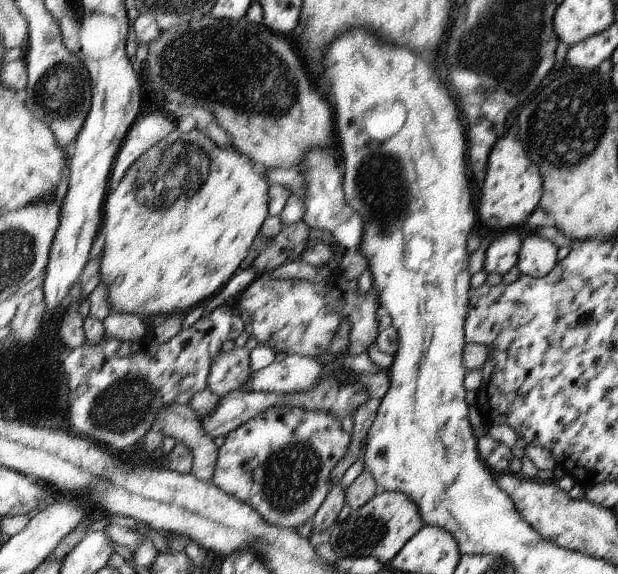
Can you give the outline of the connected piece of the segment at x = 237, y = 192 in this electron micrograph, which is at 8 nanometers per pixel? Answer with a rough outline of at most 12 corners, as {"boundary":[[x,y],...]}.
{"boundary":[[173,129],[107,197],[113,313],[187,314],[247,258],[266,176]]}

